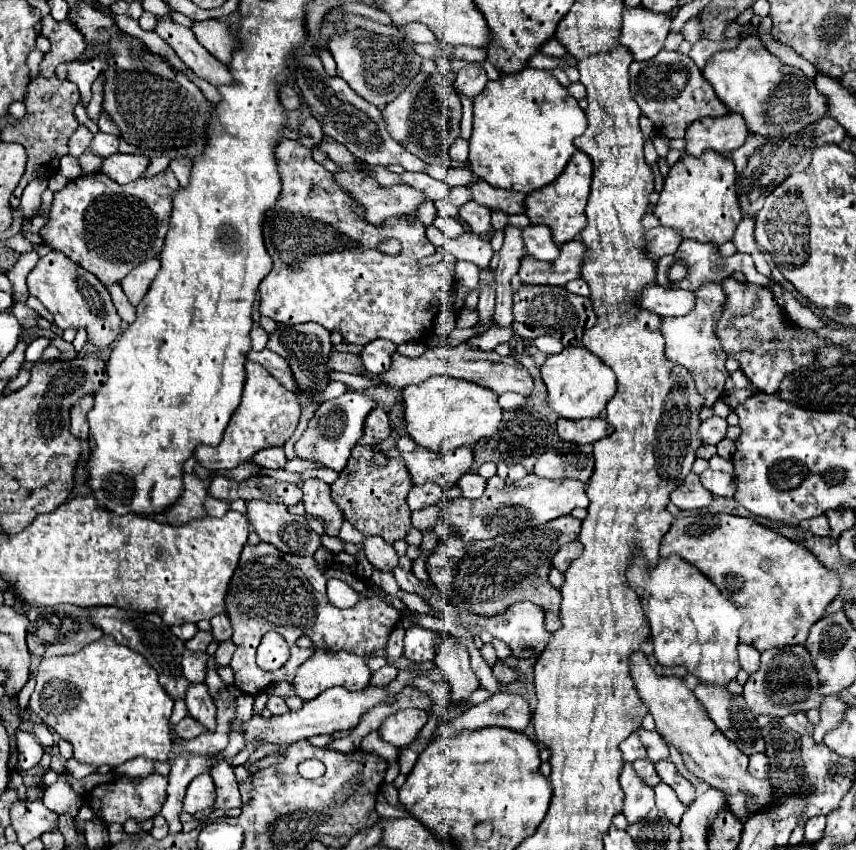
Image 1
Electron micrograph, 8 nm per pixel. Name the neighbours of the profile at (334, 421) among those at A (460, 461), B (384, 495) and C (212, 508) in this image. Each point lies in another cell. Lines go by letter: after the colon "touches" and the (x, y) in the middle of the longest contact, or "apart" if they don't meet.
A: apart
B: touches (348, 458)
C: apart

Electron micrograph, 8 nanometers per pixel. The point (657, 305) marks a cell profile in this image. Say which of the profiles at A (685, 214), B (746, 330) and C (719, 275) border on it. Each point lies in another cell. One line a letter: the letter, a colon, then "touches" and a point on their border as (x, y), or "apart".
A: apart
B: apart
C: touches (674, 287)

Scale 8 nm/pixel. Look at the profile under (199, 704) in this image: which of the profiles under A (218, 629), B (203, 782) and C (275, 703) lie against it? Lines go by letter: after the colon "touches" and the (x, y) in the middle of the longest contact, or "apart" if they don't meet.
A: apart
B: apart
C: apart

